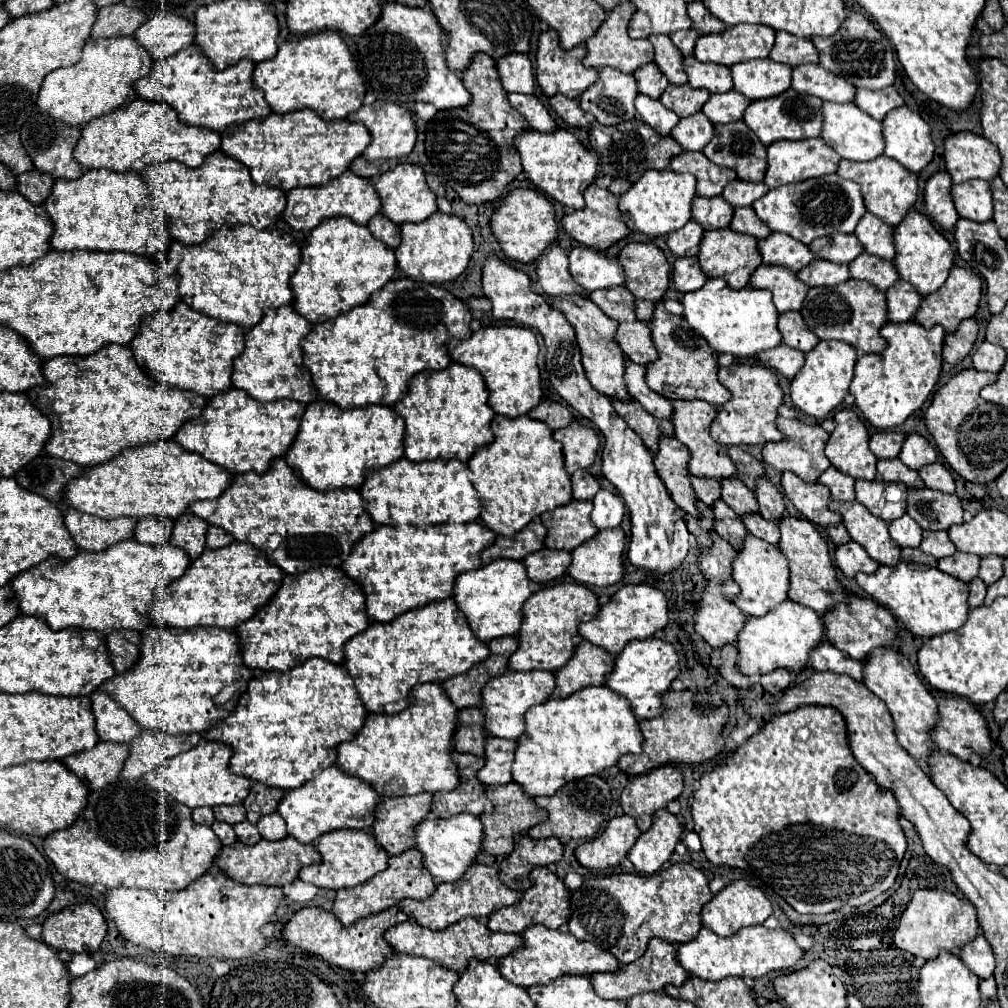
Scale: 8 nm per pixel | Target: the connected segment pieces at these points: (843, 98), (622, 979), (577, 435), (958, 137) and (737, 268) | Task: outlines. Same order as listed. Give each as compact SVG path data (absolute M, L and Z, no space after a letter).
M819 63L793 67L791 89L835 103L851 103L855 97L855 87L851 83L823 69Z
M651 939L647 945L647 951L633 963L621 965L615 973L593 973L589 977L595 993L599 993L605 999L631 999L633 995L639 993L649 993L649 991L661 991L665 985L681 985L687 979L687 971L679 965L675 957L675 945L667 943L663 939Z
M561 427L553 431L553 439L563 445L567 473L589 467L599 451L599 437L591 427Z
M961 131L947 135L943 145L945 169L953 177L953 183L963 183L967 179L991 181L995 175L999 175L999 151L985 137Z
M717 229L717 231L705 231L703 241L699 245L699 265L707 277L719 277L723 279L731 289L743 289L749 283L751 273L761 265L761 257L757 253L757 239L745 237L741 233L735 233L731 229Z

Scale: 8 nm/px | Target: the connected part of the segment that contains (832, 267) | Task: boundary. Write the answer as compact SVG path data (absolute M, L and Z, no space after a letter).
M817 259L811 261L811 265L803 267L797 273L797 279L803 281L807 287L833 287L849 279L849 267Z

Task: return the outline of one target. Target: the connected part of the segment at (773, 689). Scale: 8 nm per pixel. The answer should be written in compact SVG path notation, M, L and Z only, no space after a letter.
M775 669L775 671L767 673L767 675L763 675L763 677L759 679L759 683L763 685L765 691L769 691L769 693L775 695L775 693L779 693L779 691L783 691L785 687L791 685L791 677L789 677L789 671L787 671L787 669Z

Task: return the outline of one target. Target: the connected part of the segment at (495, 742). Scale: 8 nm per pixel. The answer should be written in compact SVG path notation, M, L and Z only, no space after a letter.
M487 737L485 745L485 765L479 769L477 777L483 785L503 785L511 779L511 761L513 761L515 741L501 737Z

